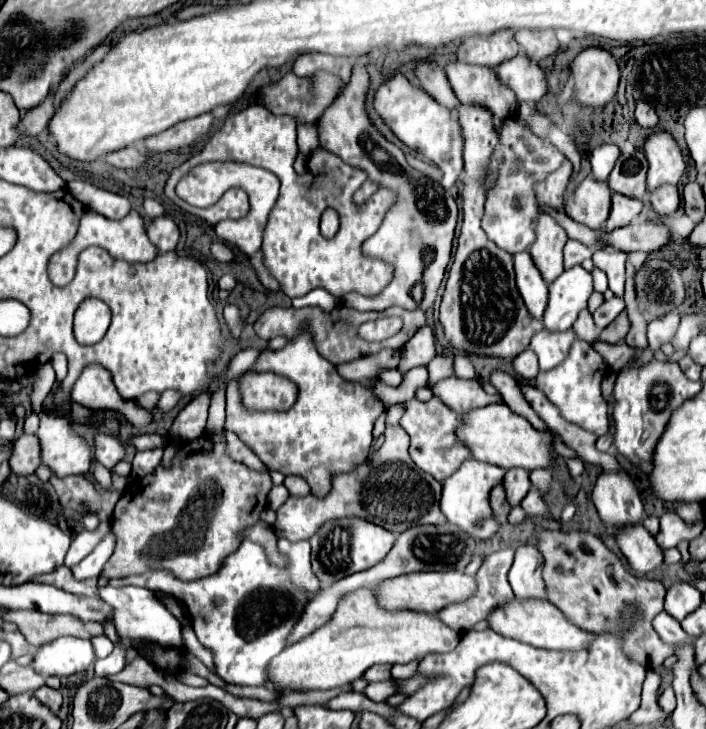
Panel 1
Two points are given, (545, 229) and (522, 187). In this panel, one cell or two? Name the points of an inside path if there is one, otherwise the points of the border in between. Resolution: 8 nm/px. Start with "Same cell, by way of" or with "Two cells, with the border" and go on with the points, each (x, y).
Two cells, with the border (529, 251), (530, 246), (532, 246), (536, 239), (535, 225), (537, 224), (537, 219), (542, 212)

